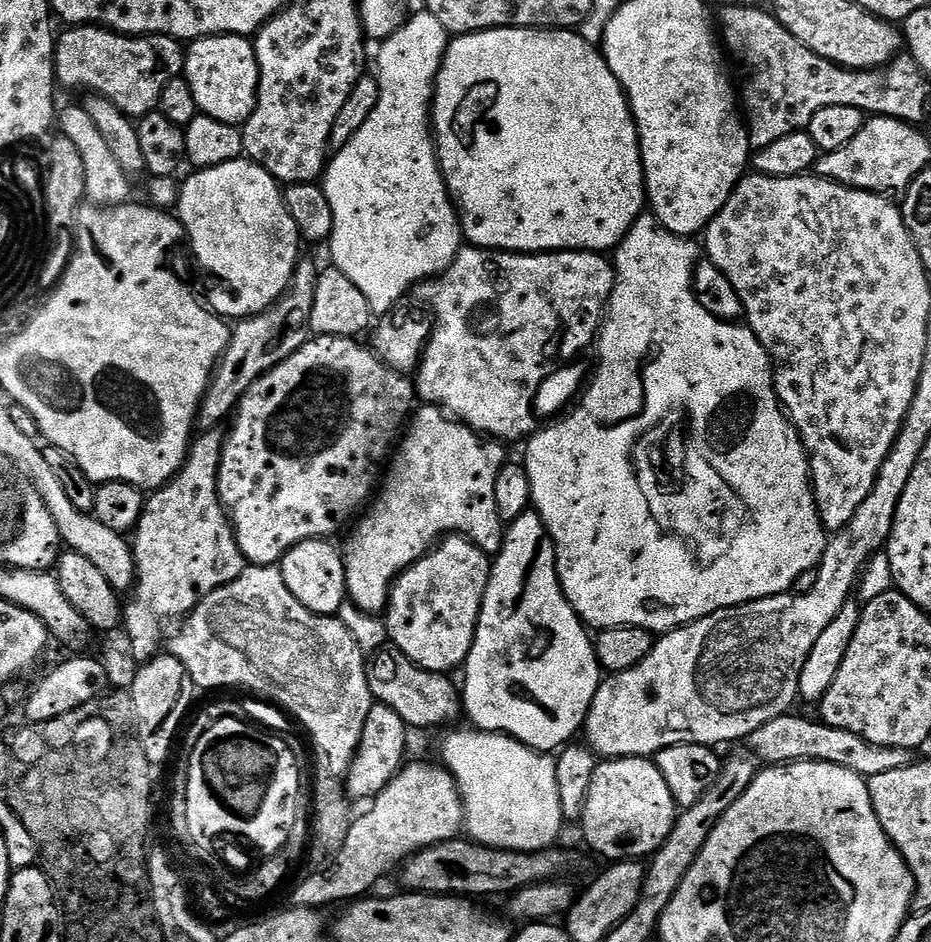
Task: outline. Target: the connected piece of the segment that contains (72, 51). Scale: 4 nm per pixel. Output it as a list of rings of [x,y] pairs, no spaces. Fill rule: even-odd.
[[[72,26],[64,31],[68,32],[61,31],[56,41],[57,85],[85,88],[85,93],[109,100],[129,118],[153,111],[167,84],[183,73],[186,52],[171,36],[121,36],[103,26]]]

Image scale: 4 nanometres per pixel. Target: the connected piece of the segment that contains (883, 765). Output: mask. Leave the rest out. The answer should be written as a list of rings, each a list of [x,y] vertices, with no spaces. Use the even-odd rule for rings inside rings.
[[[792,715],[775,716],[770,722],[758,726],[758,730],[754,730],[754,734],[748,736],[747,747],[752,747],[753,754],[758,759],[765,760],[763,762],[765,765],[796,764],[800,760],[817,760],[834,766],[842,766],[842,770],[854,770],[854,774],[867,778],[878,774],[886,774],[886,770],[902,770],[907,764],[913,763],[913,753],[907,748],[874,746],[870,742],[866,742],[866,738],[858,738],[858,734],[850,734],[850,730],[838,730],[816,718],[807,720],[804,716]]]

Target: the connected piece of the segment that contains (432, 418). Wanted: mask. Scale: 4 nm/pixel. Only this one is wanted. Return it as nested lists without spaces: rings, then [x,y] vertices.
[[[420,406],[411,413],[399,444],[387,465],[386,475],[374,499],[367,505],[363,515],[355,521],[356,529],[354,524],[347,533],[348,541],[342,544],[348,587],[347,599],[351,603],[353,600],[364,612],[383,613],[387,609],[388,596],[392,592],[392,584],[396,577],[427,556],[441,538],[449,534],[465,536],[489,554],[499,552],[504,542],[505,529],[496,512],[494,498],[496,479],[506,463],[503,443],[489,442],[483,435],[449,418],[435,406]]]

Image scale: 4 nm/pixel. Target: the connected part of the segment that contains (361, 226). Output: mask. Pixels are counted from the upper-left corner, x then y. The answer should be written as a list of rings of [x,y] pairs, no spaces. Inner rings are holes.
[[[427,10],[414,12],[405,19],[404,25],[394,35],[388,37],[387,40],[379,45],[380,53],[376,56],[376,69],[374,69],[374,75],[380,87],[378,104],[371,111],[370,118],[366,118],[366,122],[362,122],[362,130],[358,130],[358,134],[354,134],[354,138],[350,138],[350,142],[346,142],[346,146],[339,148],[333,155],[336,156],[333,160],[331,157],[327,161],[326,171],[322,177],[322,187],[326,194],[326,202],[330,206],[330,214],[332,215],[332,234],[326,241],[326,248],[332,251],[331,263],[342,274],[346,274],[346,278],[350,278],[350,282],[354,282],[354,286],[362,292],[362,298],[366,298],[369,309],[376,314],[391,313],[395,309],[392,307],[412,287],[413,291],[417,286],[443,274],[454,262],[454,258],[460,253],[462,247],[462,233],[460,231],[458,212],[454,207],[452,197],[448,194],[448,187],[444,184],[444,175],[440,173],[440,165],[434,149],[434,138],[430,133],[432,93],[436,83],[436,75],[440,73],[440,66],[444,61],[444,55],[450,43],[450,33],[448,29],[442,26],[442,22],[438,22],[438,18],[434,18],[432,12]]]

